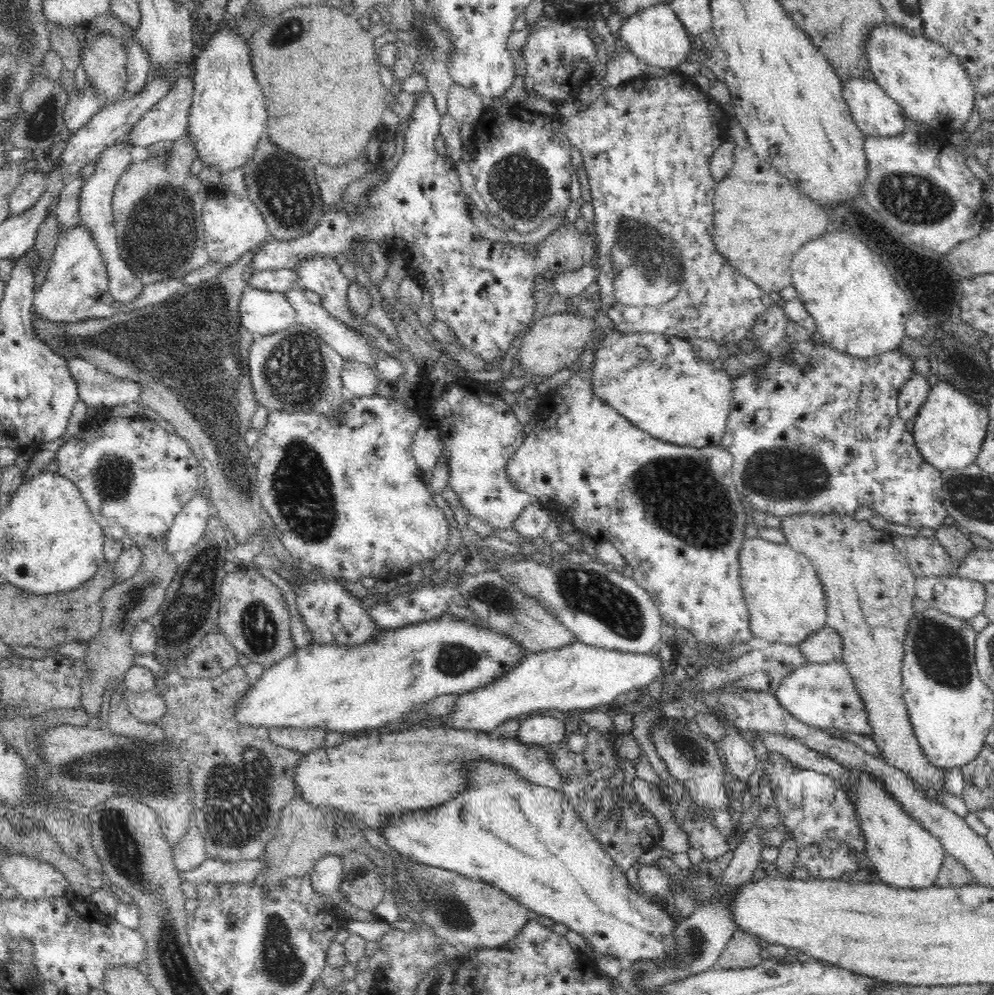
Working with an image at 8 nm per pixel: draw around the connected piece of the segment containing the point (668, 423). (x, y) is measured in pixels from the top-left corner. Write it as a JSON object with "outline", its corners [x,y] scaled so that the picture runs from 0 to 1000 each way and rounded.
{"outline":[[[620,331],[610,333],[606,339],[598,340],[598,363],[595,370],[596,382],[595,389],[597,395],[603,398],[608,404],[611,404],[618,412],[629,418],[640,430],[650,433],[654,438],[670,445],[680,446],[688,449],[710,450],[712,448],[722,449],[725,447],[730,434],[734,408],[736,404],[737,385],[735,378],[729,373],[728,369],[720,364],[712,364],[701,359],[697,353],[694,343],[682,340],[680,338],[670,338],[668,336],[658,336],[649,334],[627,335]]]}

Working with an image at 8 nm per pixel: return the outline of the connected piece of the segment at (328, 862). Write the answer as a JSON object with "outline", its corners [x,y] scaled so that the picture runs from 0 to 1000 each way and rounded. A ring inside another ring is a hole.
{"outline":[[[330,858],[319,864],[311,876],[311,885],[315,894],[321,896],[322,901],[332,904],[340,894],[342,895],[344,881],[344,861],[338,858]]]}

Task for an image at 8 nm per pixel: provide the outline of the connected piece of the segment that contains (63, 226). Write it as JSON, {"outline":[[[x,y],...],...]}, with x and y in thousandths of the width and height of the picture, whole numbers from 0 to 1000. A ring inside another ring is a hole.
{"outline":[[[75,177],[67,183],[60,195],[60,202],[55,215],[60,223],[60,234],[68,229],[76,229],[80,225],[79,204],[86,182],[80,177]]]}

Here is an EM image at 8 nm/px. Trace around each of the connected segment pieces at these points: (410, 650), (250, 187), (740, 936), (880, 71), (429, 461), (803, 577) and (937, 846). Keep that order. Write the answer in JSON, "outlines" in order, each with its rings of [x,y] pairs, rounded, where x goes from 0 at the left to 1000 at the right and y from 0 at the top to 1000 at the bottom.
{"outlines":[[[[447,618],[437,621],[429,625],[421,625],[412,627],[408,630],[398,633],[386,633],[382,635],[382,639],[378,644],[369,646],[365,649],[346,649],[346,648],[322,648],[312,647],[306,651],[299,652],[294,658],[286,661],[282,666],[275,667],[272,671],[268,671],[266,677],[254,686],[246,698],[241,703],[241,708],[235,716],[235,723],[241,729],[265,730],[266,732],[326,732],[329,736],[357,736],[360,734],[370,735],[372,733],[389,734],[399,729],[399,725],[407,722],[411,717],[423,714],[427,708],[433,706],[435,702],[444,697],[466,698],[485,692],[489,688],[493,688],[499,681],[509,678],[517,673],[521,666],[525,665],[525,661],[529,659],[529,654],[525,649],[519,648],[512,639],[505,635],[496,633],[492,630],[486,630],[473,620],[459,621],[453,618]]],[[[266,135],[258,147],[253,163],[245,170],[248,198],[264,214],[275,241],[296,241],[312,235],[318,227],[322,227],[330,207],[322,196],[317,163],[302,161],[290,153],[284,153]]],[[[742,934],[724,958],[722,972],[734,975],[760,972],[769,964],[766,960],[768,951],[755,939]]],[[[894,21],[874,32],[870,55],[880,81],[905,106],[910,119],[926,121],[933,127],[947,122],[961,131],[973,124],[981,109],[981,90],[972,67],[948,43],[932,35],[913,33],[913,29]]],[[[424,426],[418,434],[414,452],[420,469],[429,484],[434,482],[435,472],[437,472],[441,460],[446,456],[446,451],[447,447],[445,447],[445,440],[441,432]]],[[[751,540],[743,553],[743,576],[757,639],[775,647],[803,648],[831,627],[828,587],[817,564],[795,548]]],[[[863,772],[856,773],[856,776],[857,785],[861,785],[863,790],[857,792],[854,802],[864,820],[865,832],[871,845],[871,860],[876,864],[876,874],[883,885],[910,893],[940,889],[952,860],[946,843],[907,813],[907,809],[893,797],[885,782]]]]}

